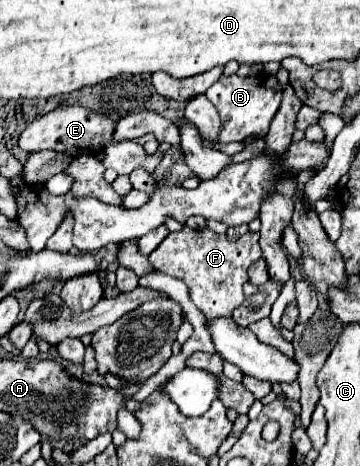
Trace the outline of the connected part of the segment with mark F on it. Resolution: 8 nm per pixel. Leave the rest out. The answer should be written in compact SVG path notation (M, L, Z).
M185 227L179 233L169 233L163 243L149 255L149 259L155 265L155 271L185 281L193 303L203 311L207 319L231 317L233 309L245 301L243 283L247 281L249 265L261 259L259 233L249 231L233 241L227 235L213 233L209 229Z

